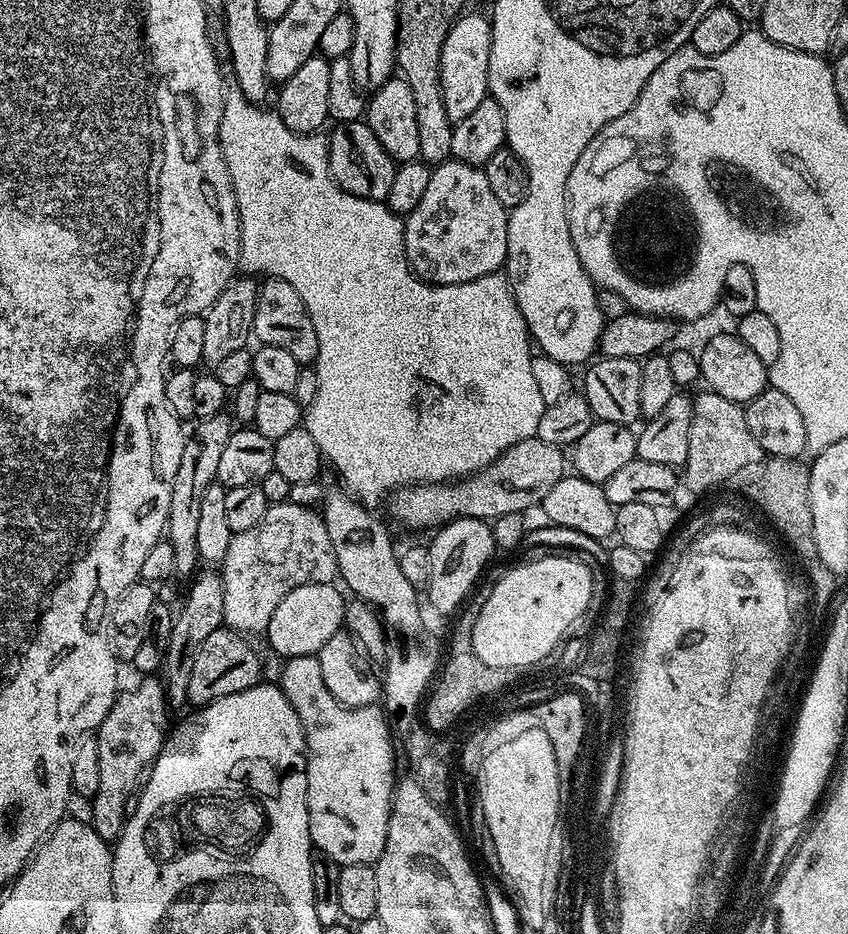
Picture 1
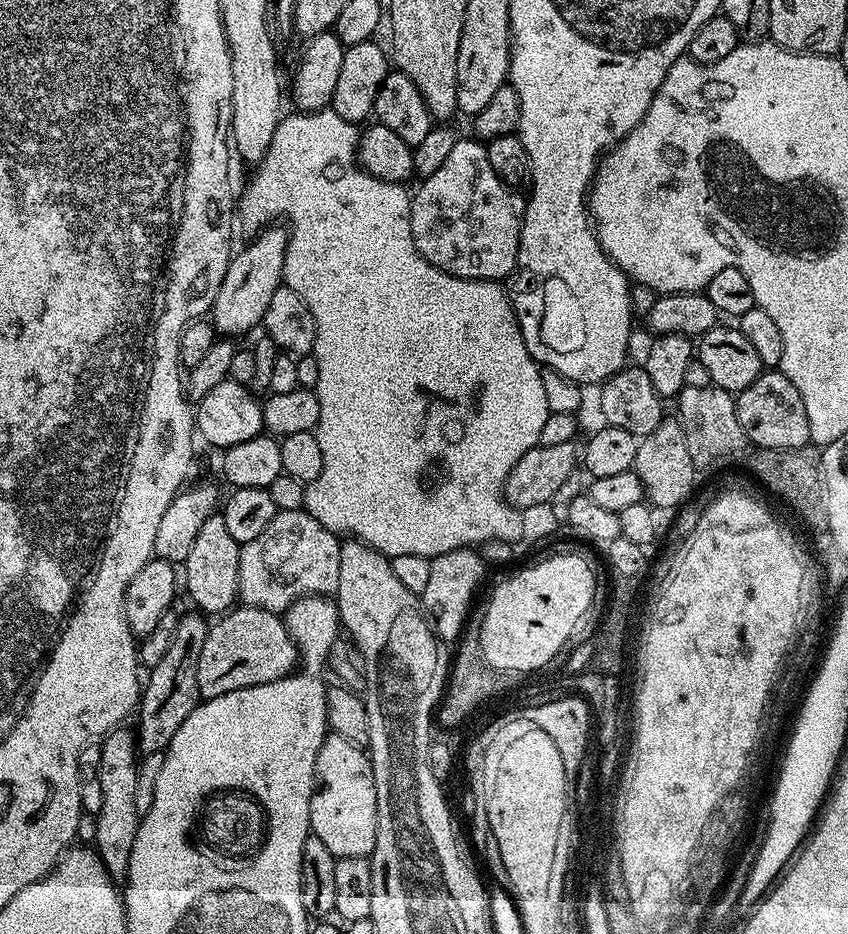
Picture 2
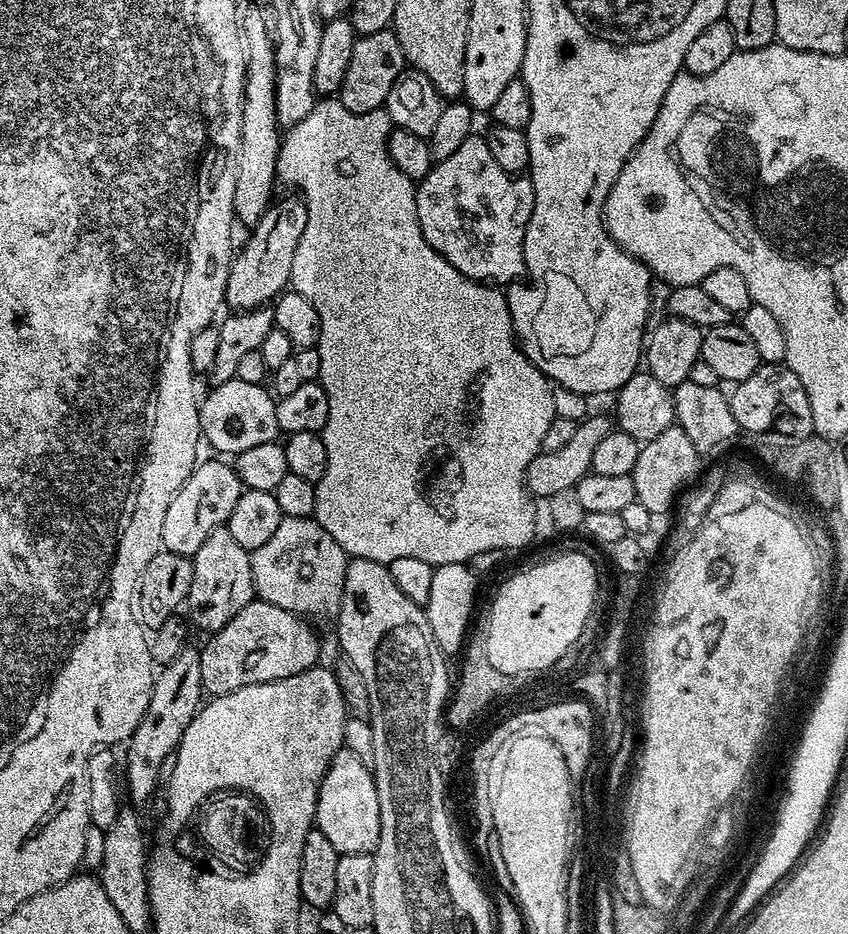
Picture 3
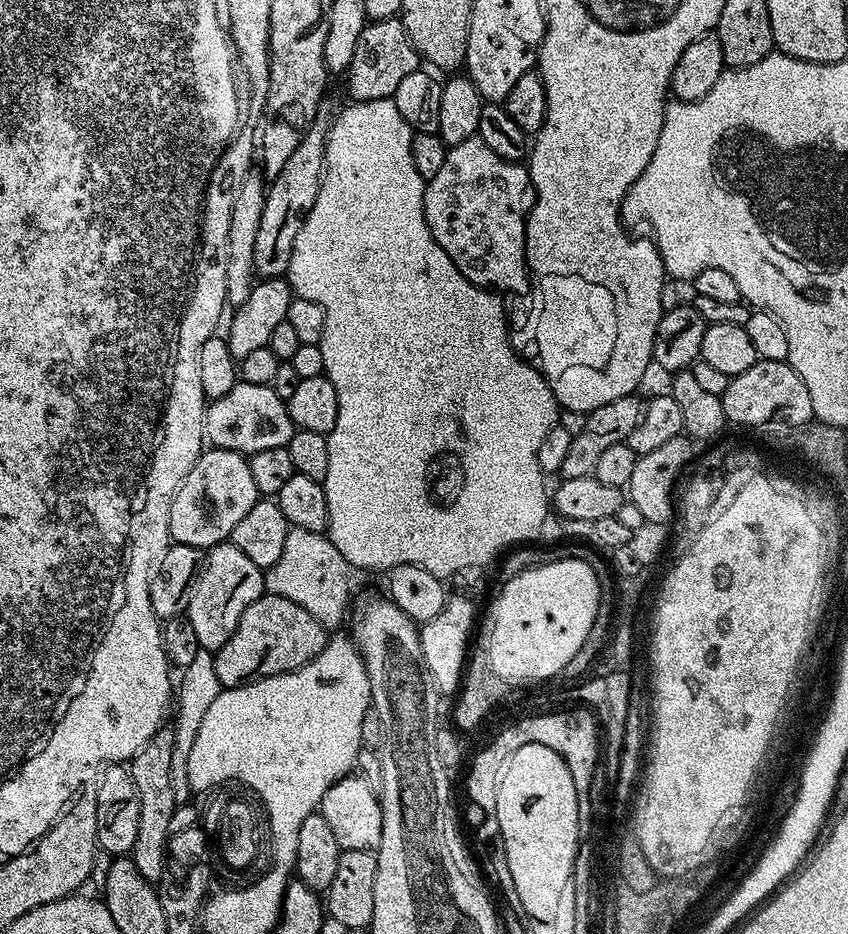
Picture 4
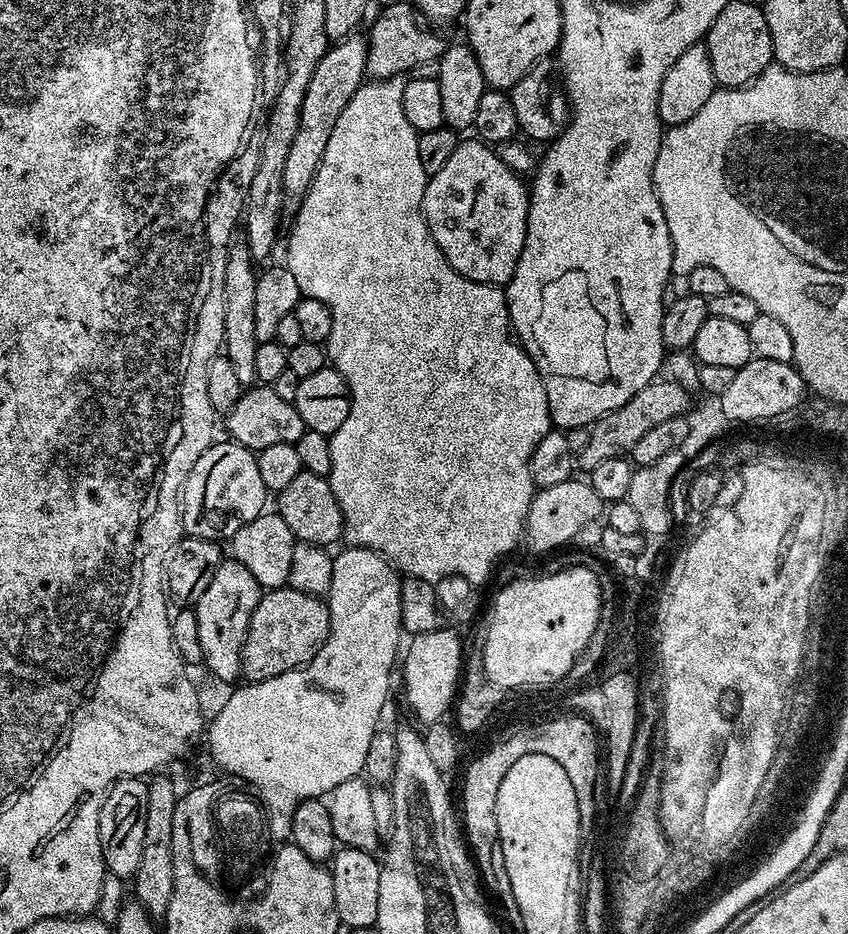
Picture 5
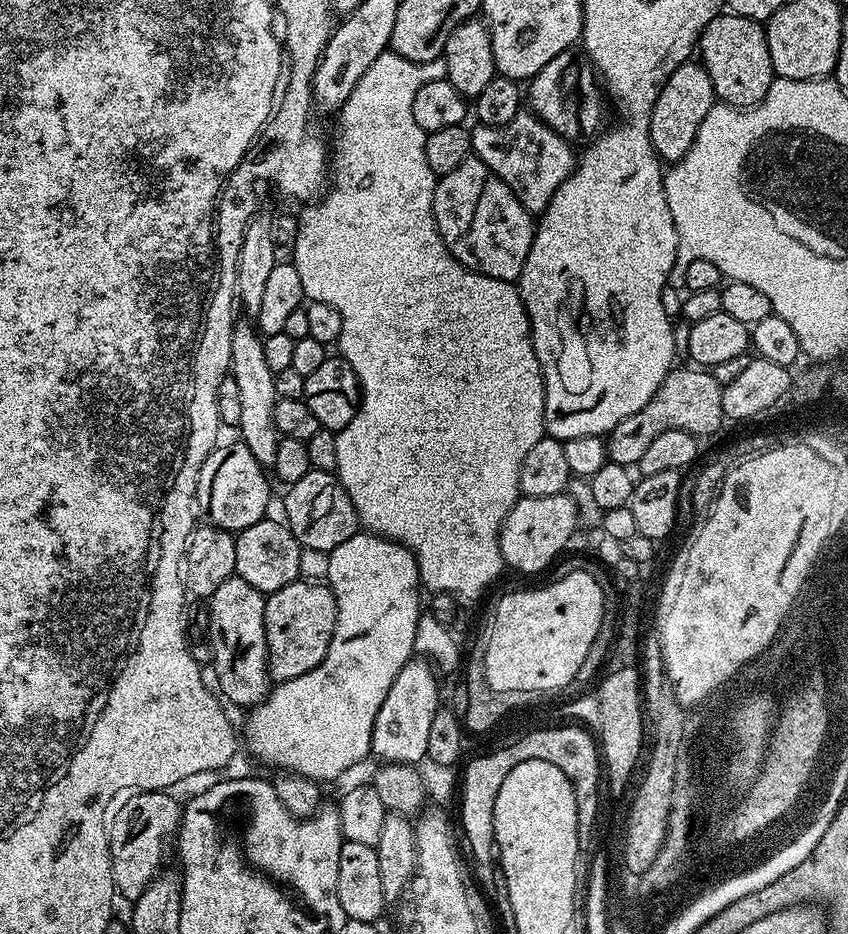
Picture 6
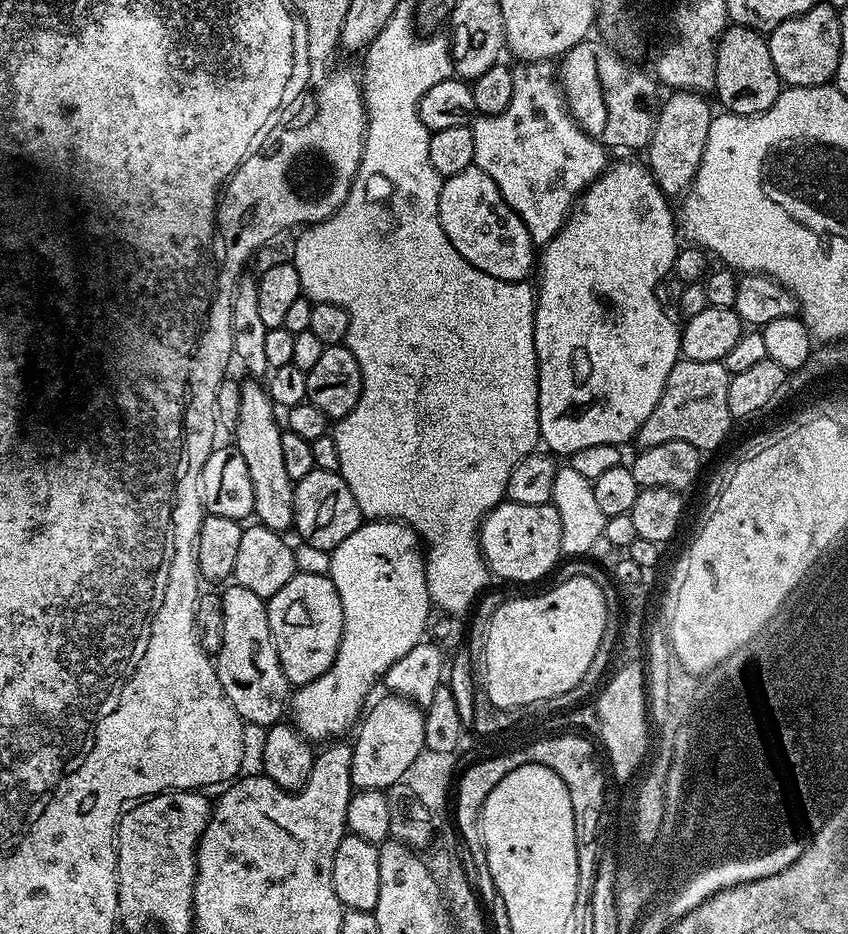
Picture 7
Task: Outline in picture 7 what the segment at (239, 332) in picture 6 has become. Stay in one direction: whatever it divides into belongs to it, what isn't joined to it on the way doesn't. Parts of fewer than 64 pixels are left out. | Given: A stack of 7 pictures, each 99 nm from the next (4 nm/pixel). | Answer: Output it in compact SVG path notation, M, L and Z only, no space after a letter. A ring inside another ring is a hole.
M248 378L245 384L239 385L240 390L240 419L236 432L235 447L246 458L250 466L250 476L254 478L254 498L256 502L255 519L261 525L272 531L284 534L293 527L294 490L295 483L290 478L290 470L286 466L286 454L282 450L282 420L276 417L277 405L269 396L269 389L256 378Z

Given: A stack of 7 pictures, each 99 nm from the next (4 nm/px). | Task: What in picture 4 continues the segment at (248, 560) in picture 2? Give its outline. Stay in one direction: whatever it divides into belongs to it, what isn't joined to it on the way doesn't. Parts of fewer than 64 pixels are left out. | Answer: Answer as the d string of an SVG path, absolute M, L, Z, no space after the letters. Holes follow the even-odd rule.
M289 527L282 554L265 571L264 590L267 595L290 598L290 602L298 602L302 610L314 614L316 621L325 630L336 630L332 628L346 620L350 612L348 572L350 573L350 566L346 558L338 554L338 546L330 542L327 534Z

